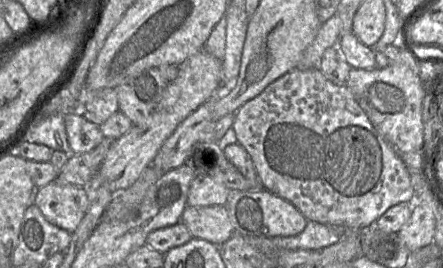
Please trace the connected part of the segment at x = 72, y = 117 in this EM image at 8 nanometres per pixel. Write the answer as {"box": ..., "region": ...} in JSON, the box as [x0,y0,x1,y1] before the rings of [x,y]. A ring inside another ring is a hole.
{"box":[64,111,104,154],"region":[[[78,111],[64,115],[64,122],[68,143],[73,154],[88,152],[104,139],[100,125],[88,121]]]}

